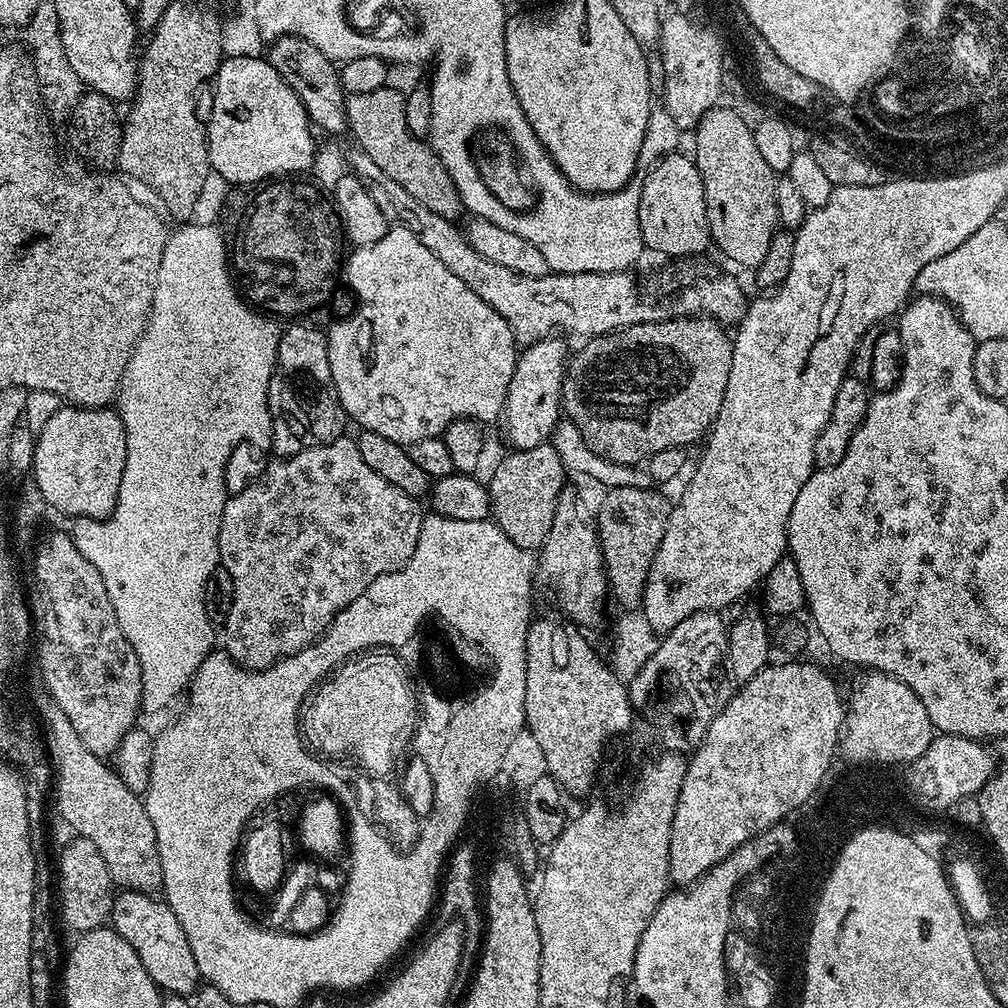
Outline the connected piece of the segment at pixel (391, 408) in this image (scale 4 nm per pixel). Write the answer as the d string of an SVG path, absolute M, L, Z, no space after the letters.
M399 226L389 227L386 235L378 238L378 242L374 242L374 246L356 248L353 253L353 256L351 253L346 260L346 280L348 276L348 284L352 287L353 294L360 299L360 309L357 310L356 316L334 325L326 332L330 374L334 378L334 386L340 404L344 407L345 417L351 423L353 420L354 423L361 424L359 427L363 431L382 434L382 438L390 438L390 442L405 446L410 442L418 442L422 438L443 437L445 430L455 420L475 418L481 422L499 421L504 411L510 378L514 378L514 366L518 355L516 336L510 330L506 318L502 318L502 314L498 314L498 310L494 310L489 304L482 302L482 298L478 298L478 294L474 294L474 290L470 290L470 286L466 286L466 282L462 282L462 278L450 274L450 270L446 270L446 266L442 266L442 262L438 262L436 255L426 246L422 246L420 239L410 230Z

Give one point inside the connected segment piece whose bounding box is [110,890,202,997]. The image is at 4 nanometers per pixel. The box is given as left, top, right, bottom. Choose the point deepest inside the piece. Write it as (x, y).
(147, 922)

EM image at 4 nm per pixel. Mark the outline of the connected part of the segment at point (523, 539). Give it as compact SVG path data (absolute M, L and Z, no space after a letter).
M548 442L530 450L512 450L509 453L493 470L492 477L486 480L488 496L492 499L491 519L517 548L536 550L550 534L558 494L566 487L566 471L562 458Z

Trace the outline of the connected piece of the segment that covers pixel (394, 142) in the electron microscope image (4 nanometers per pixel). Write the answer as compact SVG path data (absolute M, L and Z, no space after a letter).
M385 86L369 93L354 93L344 101L348 132L360 145L359 151L365 152L374 166L386 178L394 178L398 186L422 202L434 214L453 222L459 221L462 205L460 195L450 178L448 168L442 166L438 154L431 143L417 138L406 126L403 91L392 86Z

